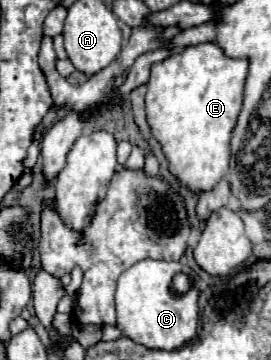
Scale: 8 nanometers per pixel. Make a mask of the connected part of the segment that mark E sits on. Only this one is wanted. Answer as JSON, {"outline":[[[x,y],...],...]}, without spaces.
{"outline":[[[200,43],[196,47],[186,47],[180,55],[172,55],[164,63],[152,67],[146,93],[146,117],[152,135],[162,147],[162,153],[168,159],[168,169],[176,181],[190,189],[192,193],[202,193],[214,189],[218,181],[228,175],[230,159],[230,135],[236,125],[236,115],[240,113],[244,83],[248,75],[246,59],[230,59],[216,43]]]}

